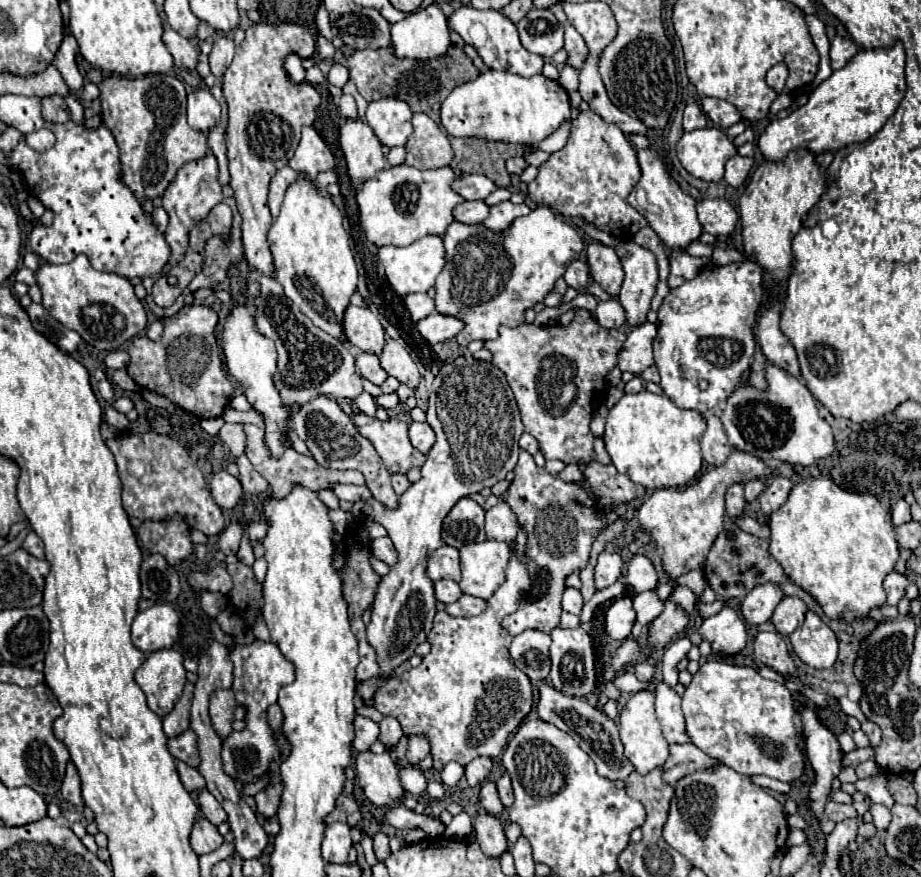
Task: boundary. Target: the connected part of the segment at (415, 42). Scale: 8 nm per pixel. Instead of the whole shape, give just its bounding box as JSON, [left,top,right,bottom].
[391,3,451,59]

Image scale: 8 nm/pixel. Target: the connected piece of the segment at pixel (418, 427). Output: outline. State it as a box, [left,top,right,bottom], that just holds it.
[409,423,435,453]

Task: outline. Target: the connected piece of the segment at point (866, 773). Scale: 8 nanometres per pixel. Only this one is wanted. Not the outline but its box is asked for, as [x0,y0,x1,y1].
[855,761,879,779]

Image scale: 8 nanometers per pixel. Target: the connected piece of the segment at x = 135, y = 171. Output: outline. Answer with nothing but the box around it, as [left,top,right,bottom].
[97,73,207,203]

